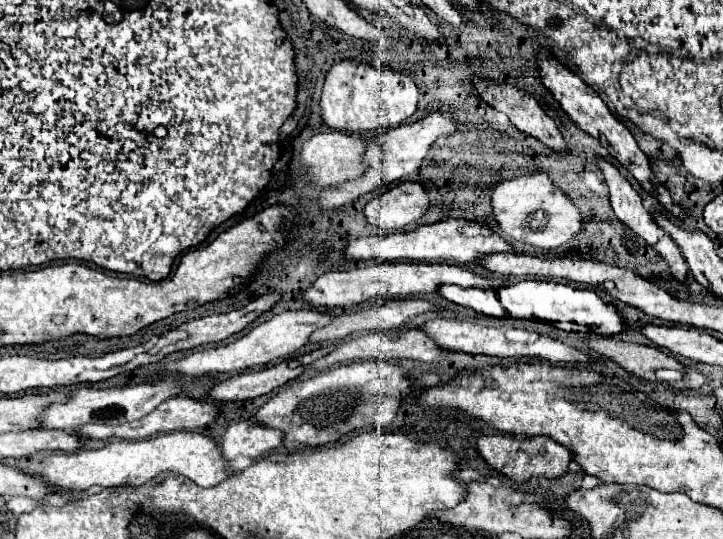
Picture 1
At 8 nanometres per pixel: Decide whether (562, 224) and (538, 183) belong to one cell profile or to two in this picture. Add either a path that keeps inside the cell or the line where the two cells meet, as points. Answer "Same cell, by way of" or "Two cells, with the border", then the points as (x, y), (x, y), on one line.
Same cell, by way of (565, 216), (556, 207)

